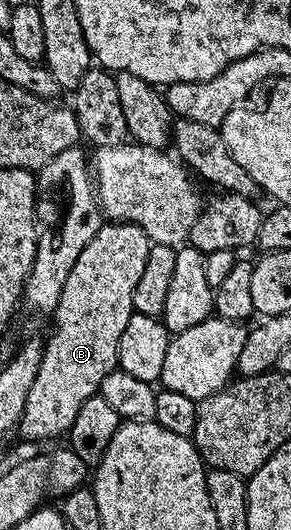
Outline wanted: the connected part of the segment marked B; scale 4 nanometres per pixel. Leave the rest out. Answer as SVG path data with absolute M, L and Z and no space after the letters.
M108 221L98 229L98 233L94 233L94 241L82 249L78 261L74 261L74 269L70 269L70 277L66 277L62 297L58 297L54 312L56 324L52 327L52 336L44 343L42 365L38 365L38 377L34 377L34 385L30 385L30 397L26 397L24 412L18 424L19 434L24 434L28 439L67 436L68 430L74 425L74 417L78 417L78 409L82 409L82 405L86 405L86 401L99 392L102 377L117 370L118 341L122 337L122 329L126 329L126 321L130 321L134 313L134 289L142 278L146 253L150 253L152 244L148 234L138 225Z

